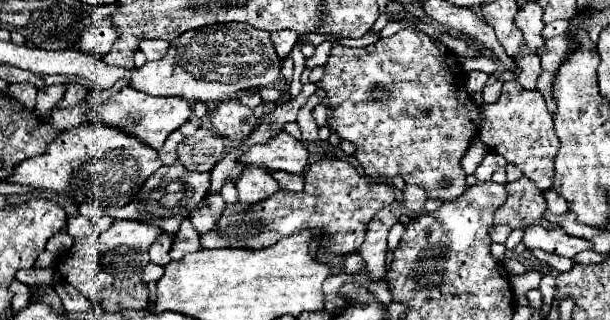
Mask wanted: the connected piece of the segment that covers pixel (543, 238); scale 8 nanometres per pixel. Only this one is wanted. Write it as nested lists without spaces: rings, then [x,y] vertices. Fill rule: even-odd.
[[[543,226],[523,228],[523,244],[527,250],[539,248],[539,250],[555,252],[555,254],[567,256],[567,258],[573,258],[577,252],[591,248],[591,242],[577,238],[577,236],[569,236],[563,228],[547,230]]]

